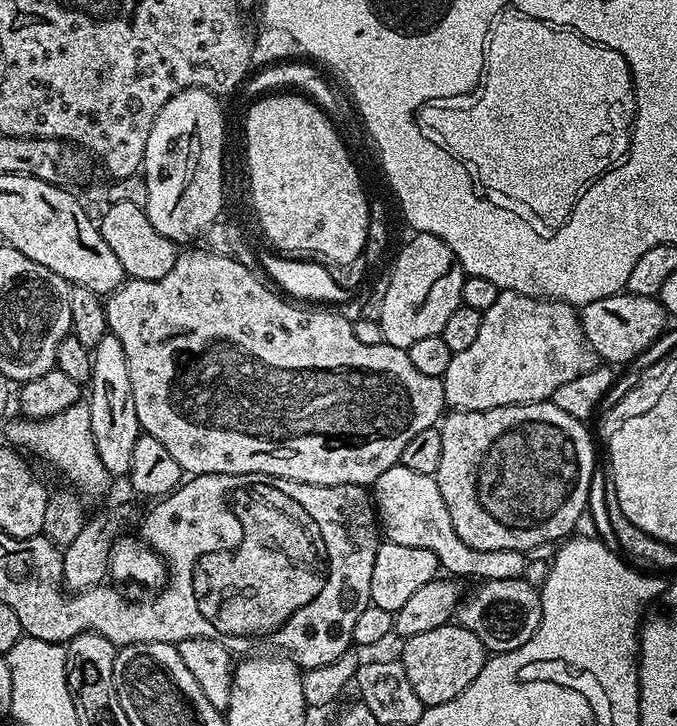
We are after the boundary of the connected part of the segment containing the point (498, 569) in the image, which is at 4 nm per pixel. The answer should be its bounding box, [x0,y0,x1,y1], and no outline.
[372,465,528,582]

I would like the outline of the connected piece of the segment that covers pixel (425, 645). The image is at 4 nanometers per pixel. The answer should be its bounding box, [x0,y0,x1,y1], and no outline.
[398,622,486,706]

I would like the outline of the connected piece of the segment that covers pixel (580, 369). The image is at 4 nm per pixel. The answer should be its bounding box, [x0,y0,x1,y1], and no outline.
[442,290,598,412]

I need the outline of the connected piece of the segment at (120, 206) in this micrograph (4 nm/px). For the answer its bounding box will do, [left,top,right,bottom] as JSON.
[98,202,178,280]

